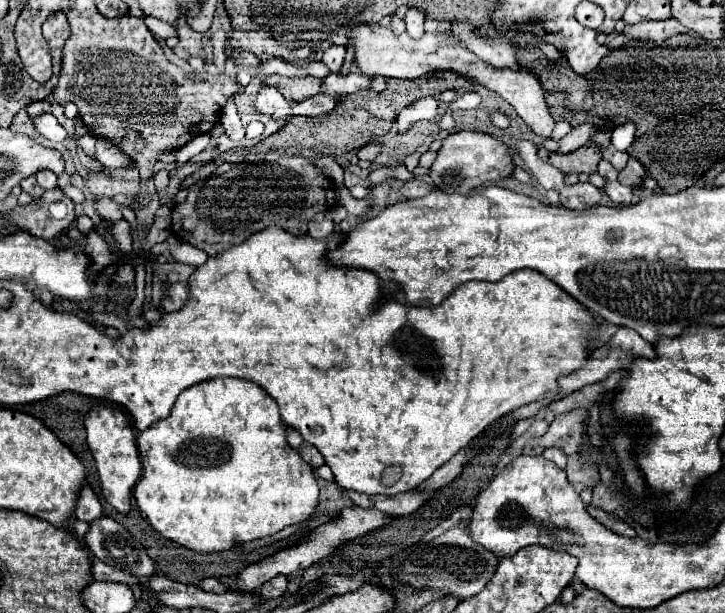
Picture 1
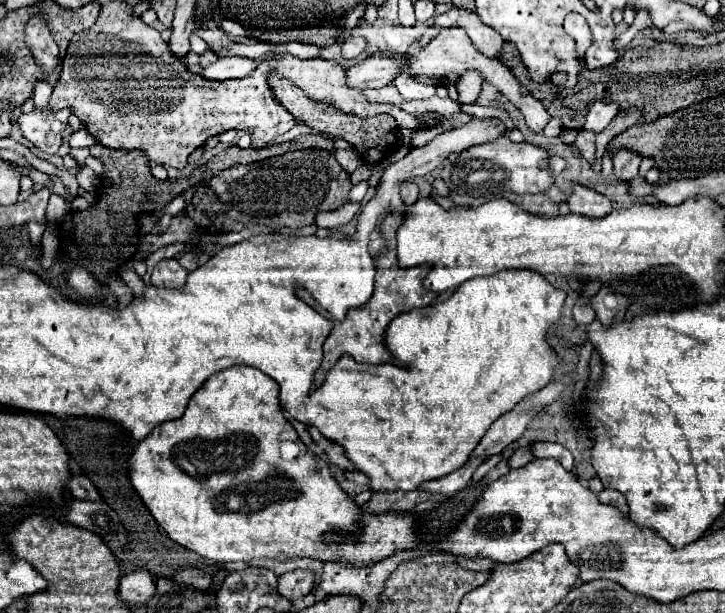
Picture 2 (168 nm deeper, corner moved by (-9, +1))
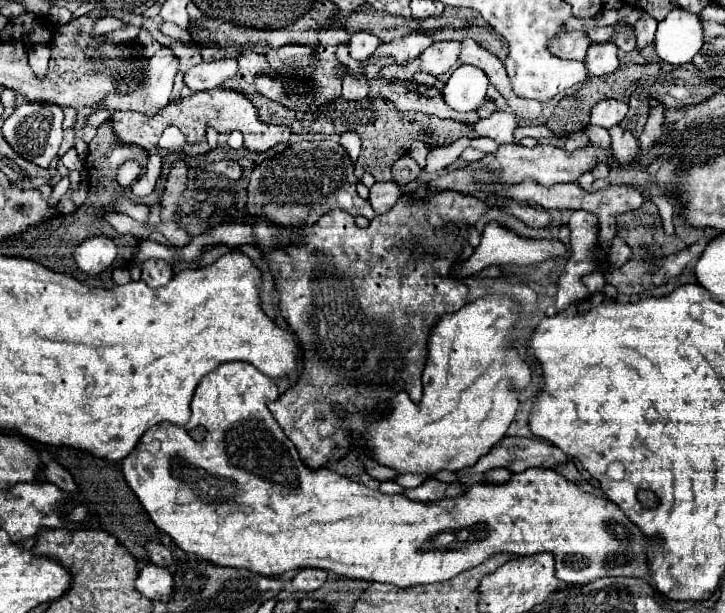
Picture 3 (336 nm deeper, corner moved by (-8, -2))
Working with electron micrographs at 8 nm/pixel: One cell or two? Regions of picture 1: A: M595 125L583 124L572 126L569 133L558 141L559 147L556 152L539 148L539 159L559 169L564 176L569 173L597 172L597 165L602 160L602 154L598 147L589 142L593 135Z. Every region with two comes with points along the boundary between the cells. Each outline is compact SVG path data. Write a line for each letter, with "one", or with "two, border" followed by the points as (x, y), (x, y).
A: two, border (589, 142), (565, 154), (554, 152)

